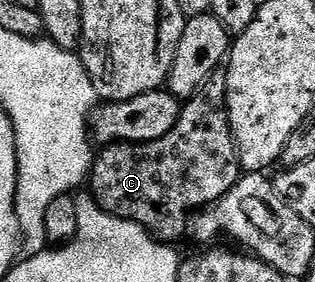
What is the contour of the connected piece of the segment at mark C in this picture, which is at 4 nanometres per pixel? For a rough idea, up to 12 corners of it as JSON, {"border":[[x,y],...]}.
{"border":[[217,68],[153,142],[95,155],[91,197],[157,242],[242,177]]}

